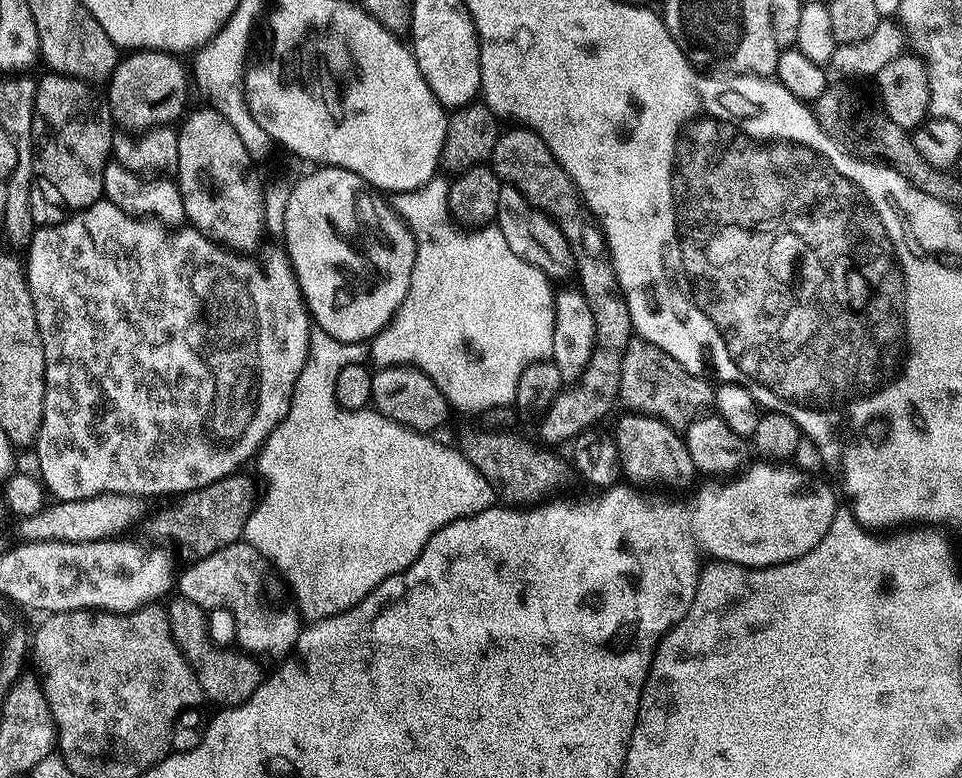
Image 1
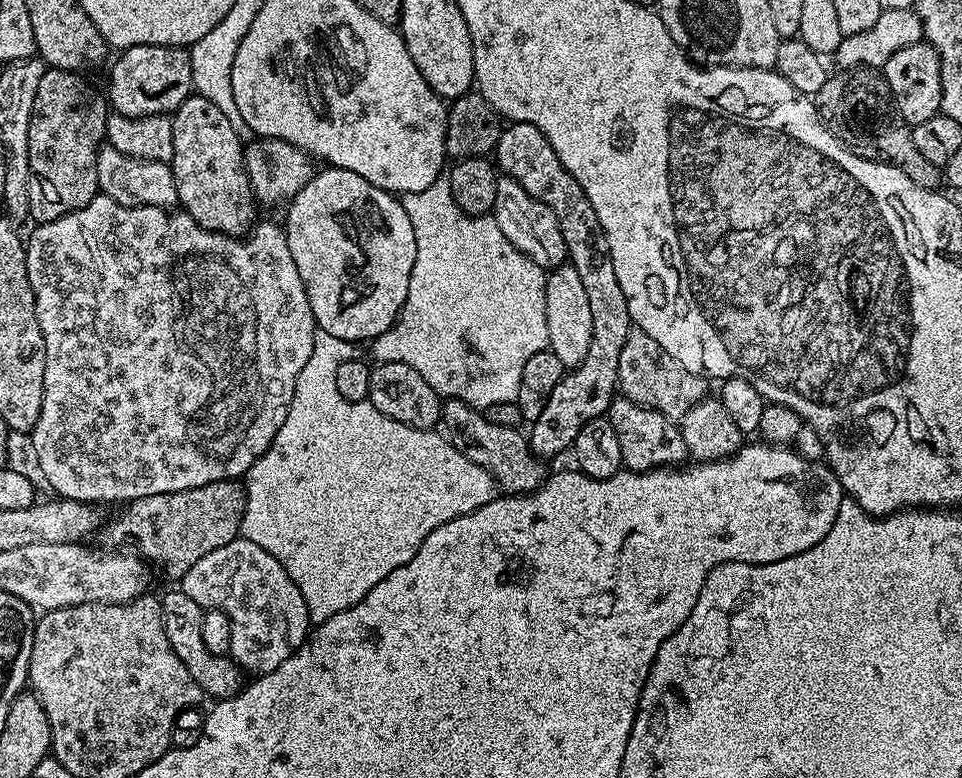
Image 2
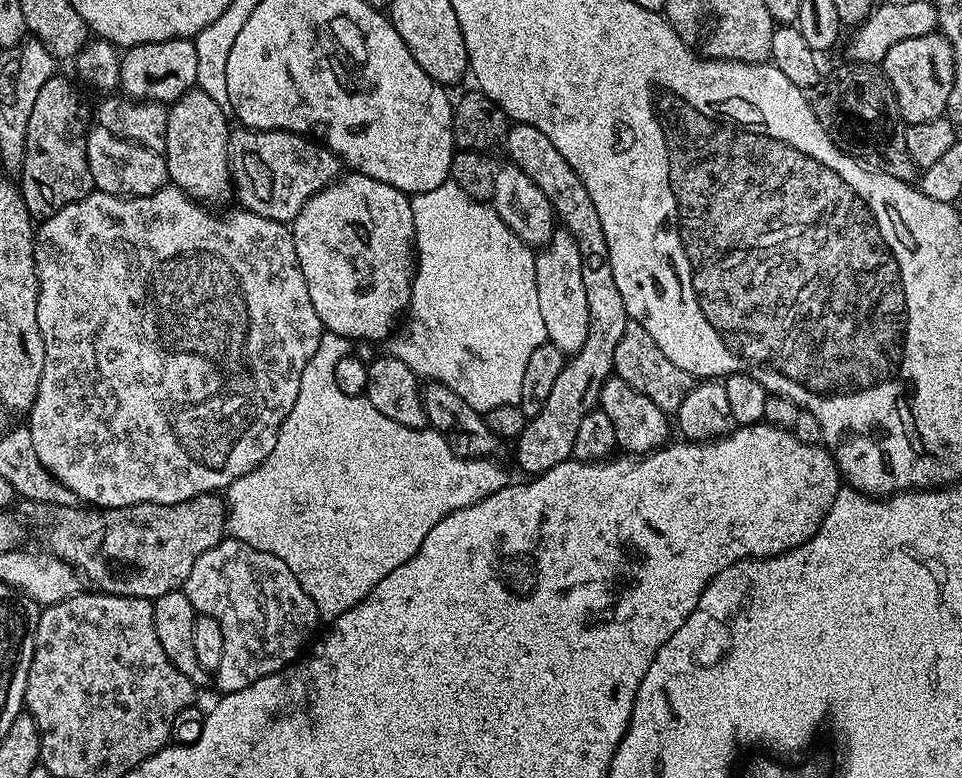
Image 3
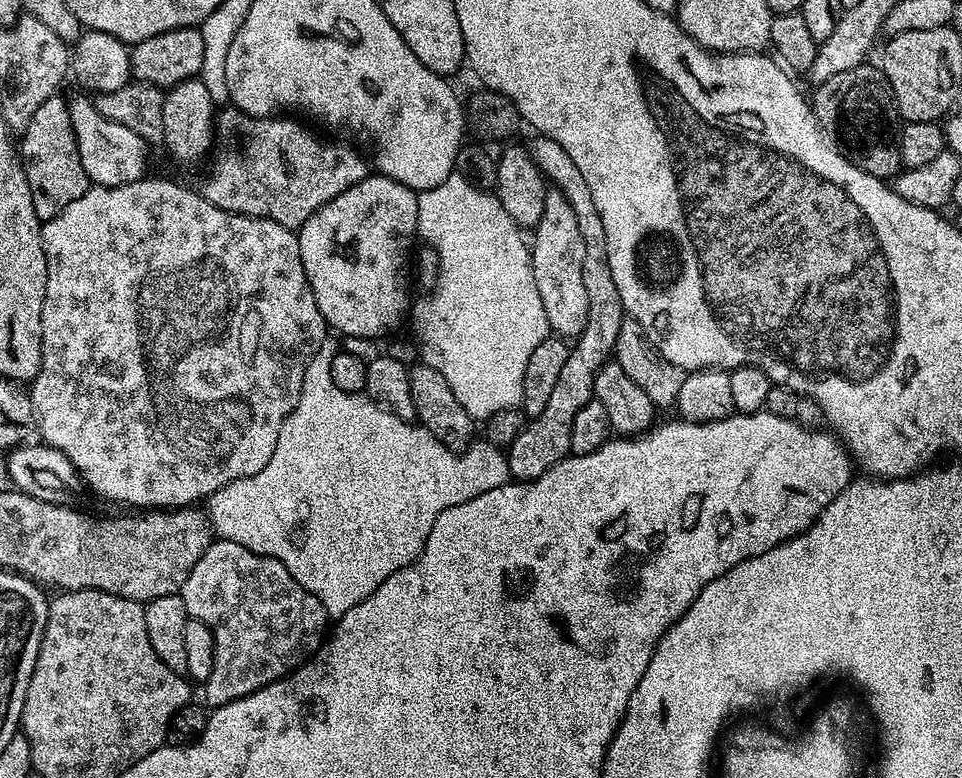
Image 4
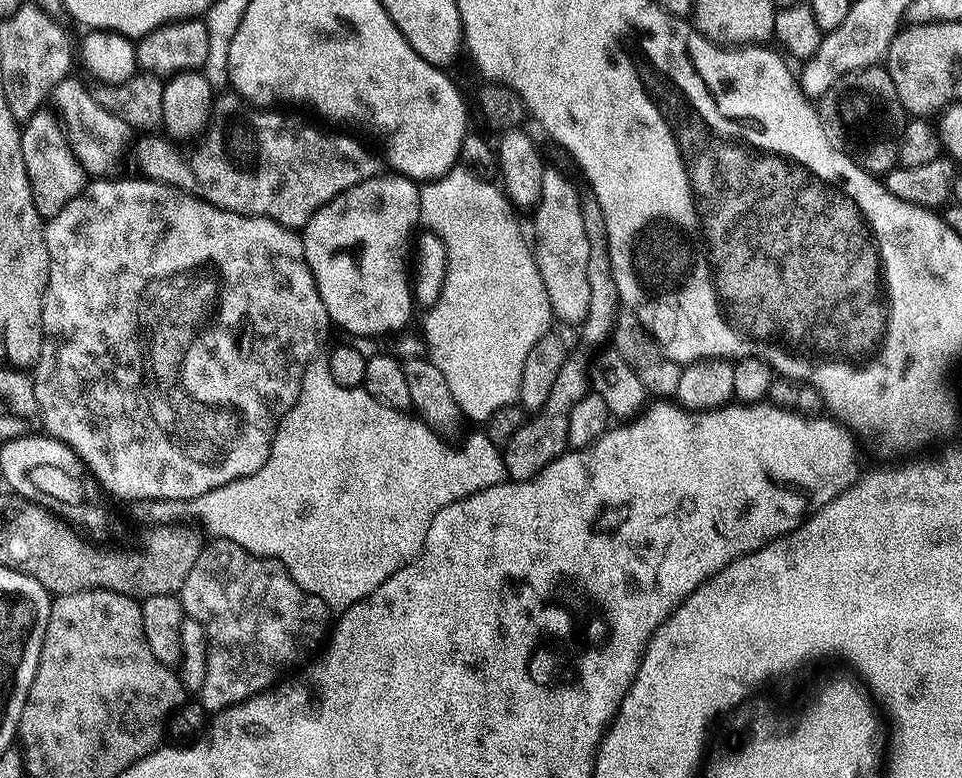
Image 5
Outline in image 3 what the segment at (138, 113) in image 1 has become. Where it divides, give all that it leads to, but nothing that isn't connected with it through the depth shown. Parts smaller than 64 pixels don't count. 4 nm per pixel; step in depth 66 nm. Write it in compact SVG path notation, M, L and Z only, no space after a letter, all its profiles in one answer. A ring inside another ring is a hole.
M195 39L146 42L127 49L120 57L119 91L130 100L171 102L196 87L198 50Z

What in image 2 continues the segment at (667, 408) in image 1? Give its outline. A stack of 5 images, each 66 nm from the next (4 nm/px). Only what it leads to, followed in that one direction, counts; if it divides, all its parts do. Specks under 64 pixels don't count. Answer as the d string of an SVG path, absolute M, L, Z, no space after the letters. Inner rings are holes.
M633 326L630 334L626 334L626 343L618 357L618 392L630 402L658 410L658 414L679 422L690 406L709 395L707 383L709 381L704 376L686 370L682 362L670 358L670 354L666 354L666 350L646 334L646 330Z

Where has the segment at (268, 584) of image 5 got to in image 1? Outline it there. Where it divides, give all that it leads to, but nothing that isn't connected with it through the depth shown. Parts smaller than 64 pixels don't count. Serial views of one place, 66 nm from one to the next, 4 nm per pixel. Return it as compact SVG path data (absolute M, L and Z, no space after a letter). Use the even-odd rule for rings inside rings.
M237 542L222 550L214 550L214 554L193 559L193 564L178 576L179 595L186 597L205 610L225 608L234 614L238 622L236 644L243 651L258 658L276 656L283 658L291 652L298 642L302 620L291 607L271 608L264 597L264 557L254 550L254 546Z

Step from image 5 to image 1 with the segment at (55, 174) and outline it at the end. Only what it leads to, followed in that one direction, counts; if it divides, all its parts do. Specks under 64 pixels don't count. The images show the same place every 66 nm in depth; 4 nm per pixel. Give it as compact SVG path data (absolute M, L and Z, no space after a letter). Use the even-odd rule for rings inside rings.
M49 71L36 80L32 146L32 217L37 226L61 224L66 214L89 208L104 195L106 166L113 159L114 125L108 101L86 80Z

